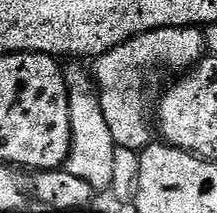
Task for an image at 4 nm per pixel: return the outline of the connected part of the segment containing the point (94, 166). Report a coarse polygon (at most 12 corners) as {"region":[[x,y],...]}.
{"region":[[64,67],[66,172],[105,192],[116,144],[90,69]]}

